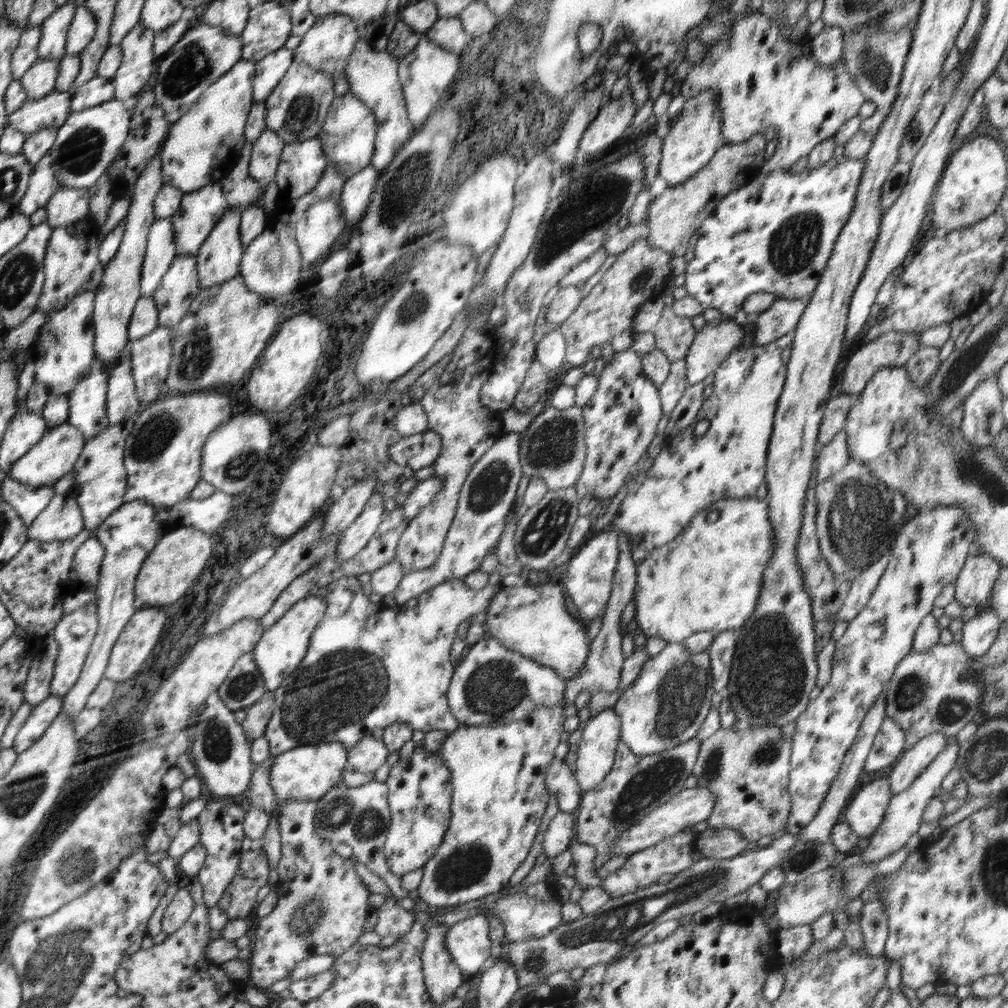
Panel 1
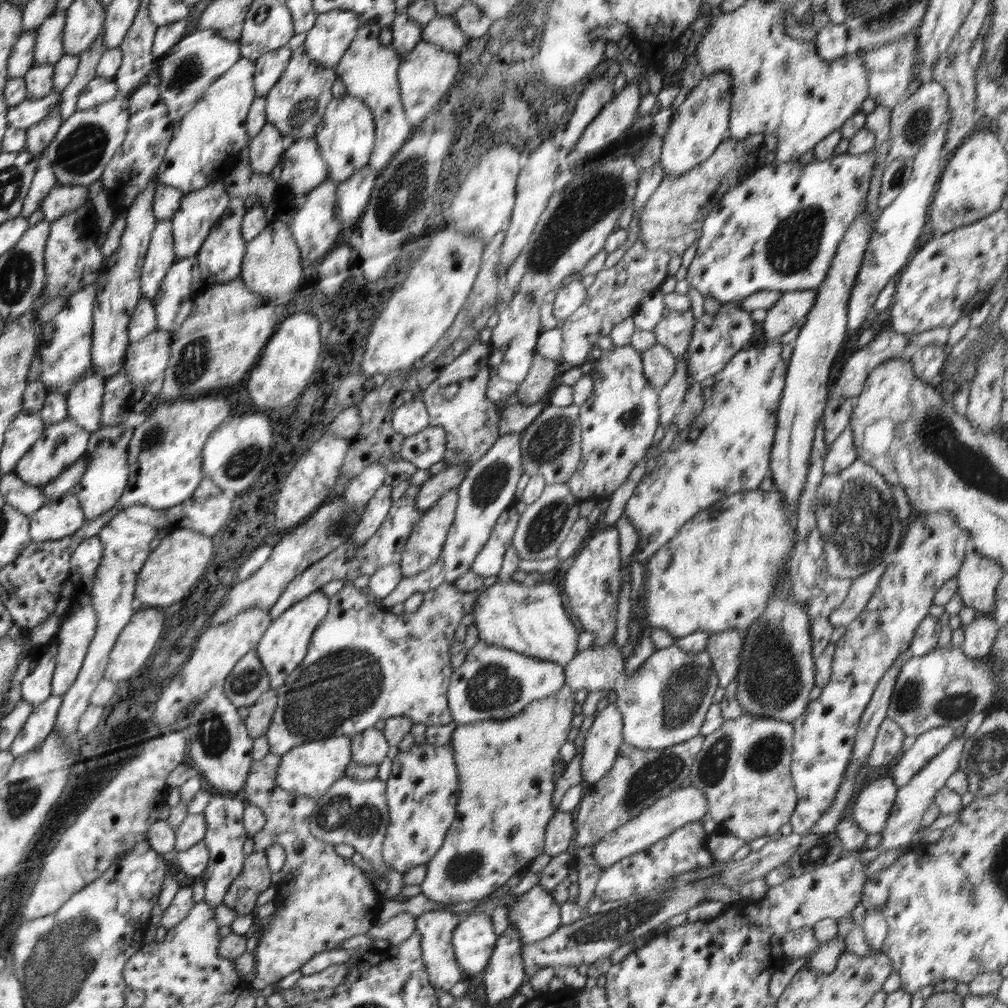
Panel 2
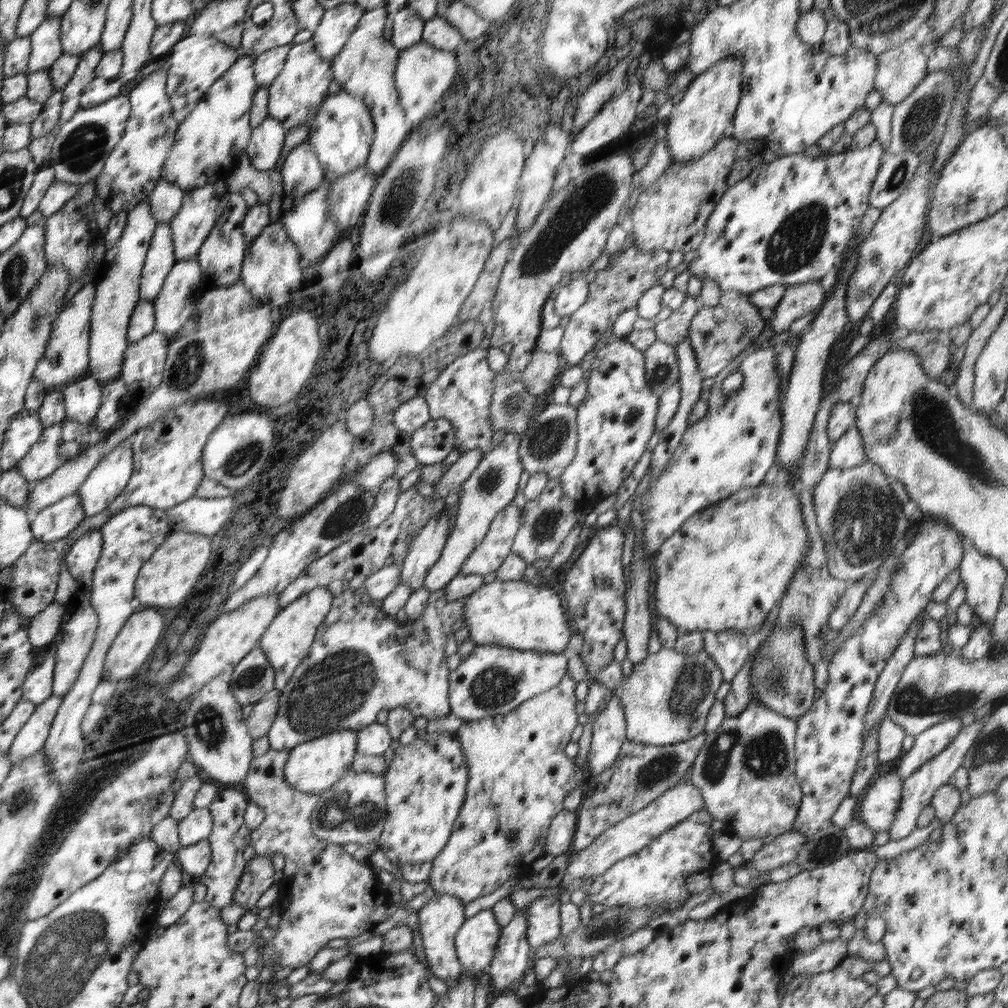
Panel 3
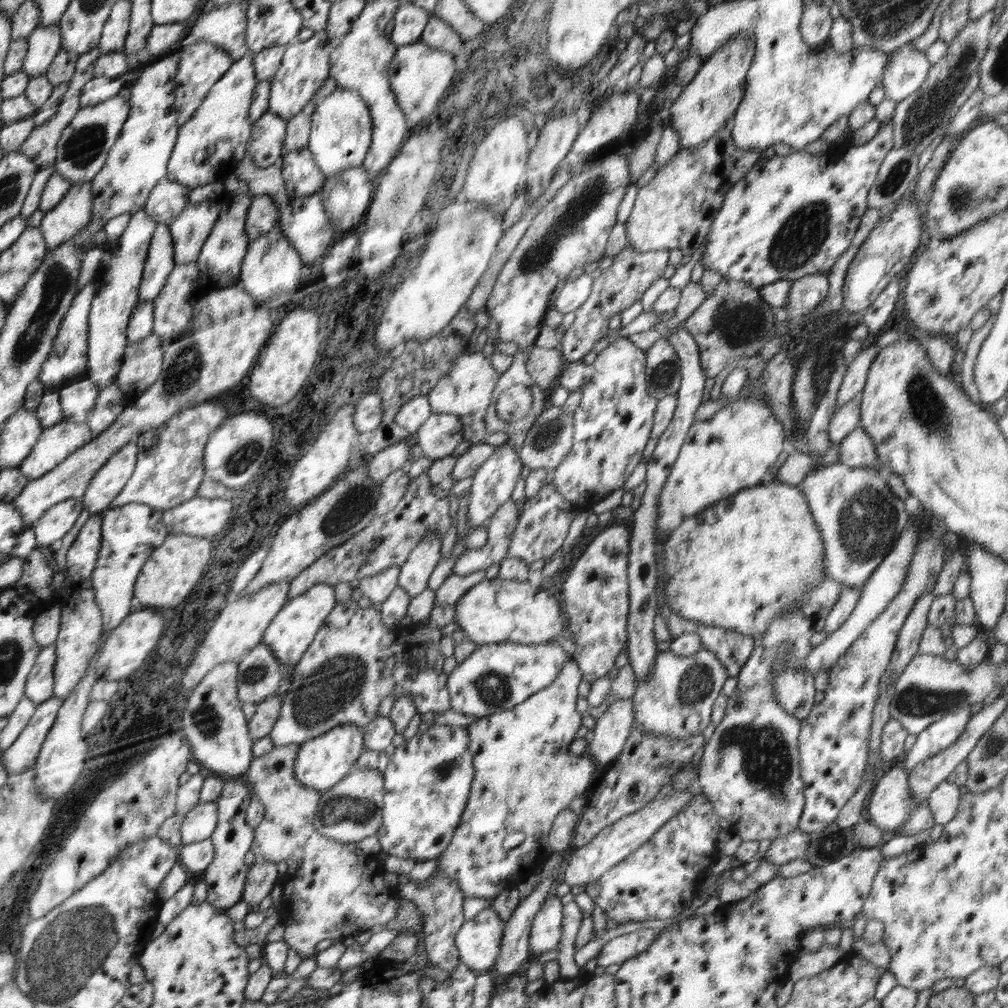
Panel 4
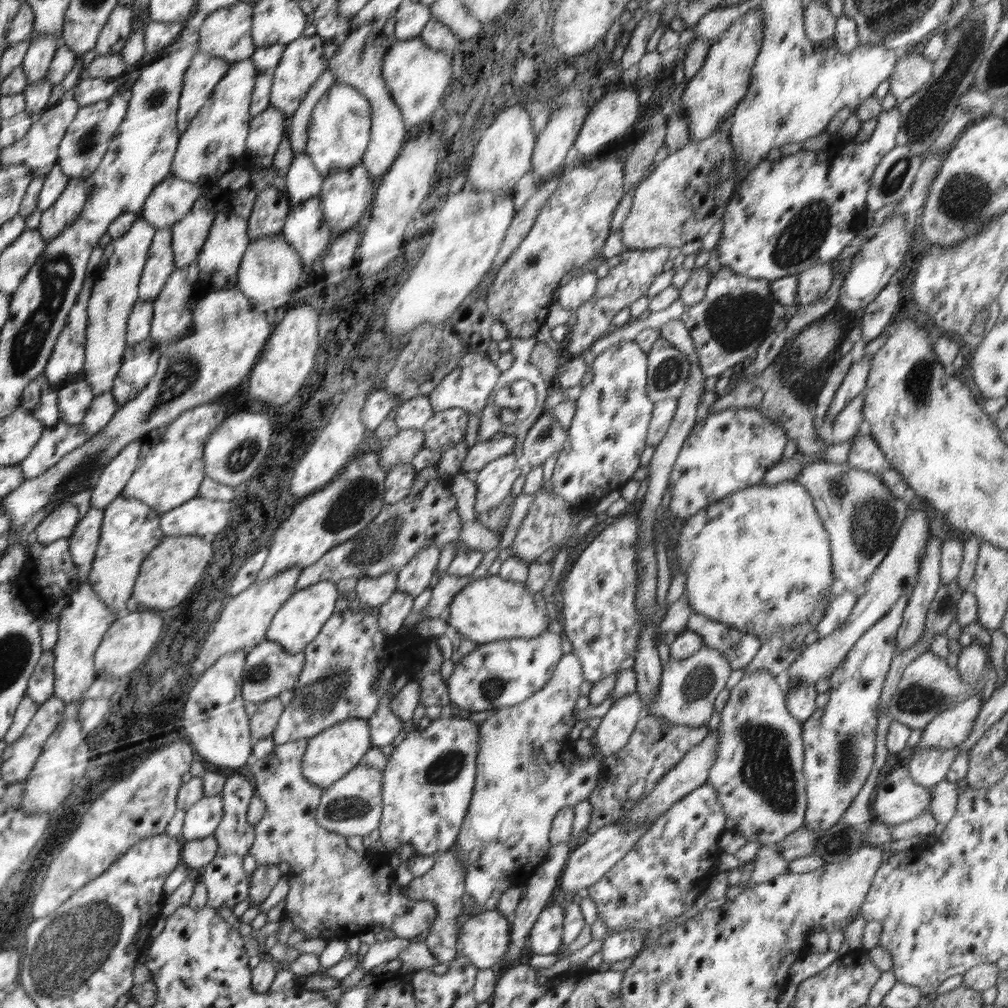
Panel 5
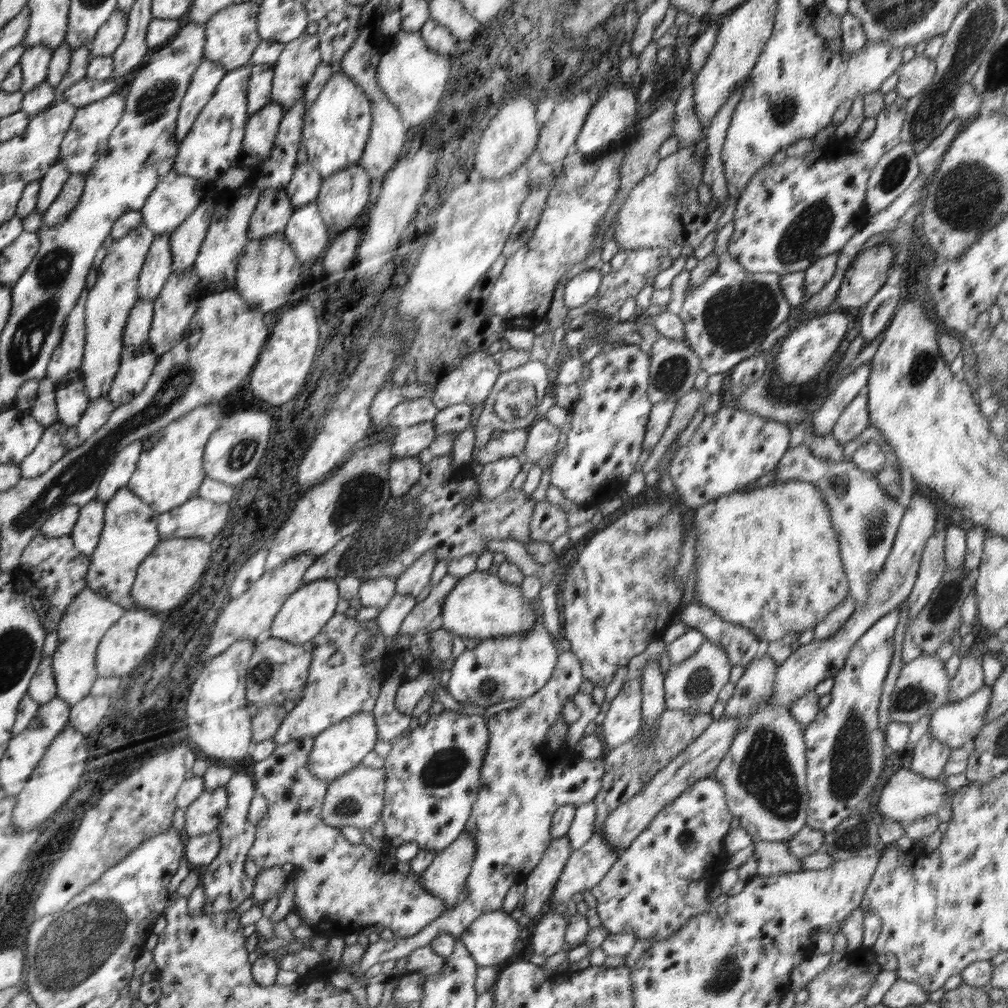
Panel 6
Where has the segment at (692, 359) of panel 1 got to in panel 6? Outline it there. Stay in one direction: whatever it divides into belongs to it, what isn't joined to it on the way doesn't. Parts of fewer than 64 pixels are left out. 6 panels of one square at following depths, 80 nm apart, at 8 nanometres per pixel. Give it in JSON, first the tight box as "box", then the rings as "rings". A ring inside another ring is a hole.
{"box":[678,256,794,375],"rings":[[[724,256],[704,284],[693,286],[691,290],[686,291],[678,316],[683,320],[685,340],[700,358],[701,371],[707,372],[708,375],[730,372],[740,362],[755,356],[772,330],[778,328],[784,321],[788,321],[790,312],[794,309],[780,290],[780,277],[775,272],[746,272],[737,260]]]}

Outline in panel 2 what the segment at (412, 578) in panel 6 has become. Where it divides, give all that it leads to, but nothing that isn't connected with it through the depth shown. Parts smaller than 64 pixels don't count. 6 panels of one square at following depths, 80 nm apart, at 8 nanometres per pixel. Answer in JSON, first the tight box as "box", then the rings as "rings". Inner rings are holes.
{"box":[399,488,457,577],"rings":[[[457,488],[450,489],[450,492],[437,500],[428,510],[428,514],[412,527],[399,562],[404,577],[425,571],[440,556],[447,532],[455,519],[457,497]]]}

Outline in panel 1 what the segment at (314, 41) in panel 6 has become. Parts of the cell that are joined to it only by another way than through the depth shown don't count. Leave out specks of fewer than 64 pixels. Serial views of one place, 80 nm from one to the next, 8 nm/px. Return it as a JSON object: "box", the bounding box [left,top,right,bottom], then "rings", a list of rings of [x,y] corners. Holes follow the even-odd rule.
{"box":[265,61,335,144],"rings":[[[294,61],[283,79],[272,91],[265,103],[266,129],[273,130],[286,144],[300,143],[318,137],[326,120],[333,93],[335,79],[326,72],[318,72],[304,62]]]}

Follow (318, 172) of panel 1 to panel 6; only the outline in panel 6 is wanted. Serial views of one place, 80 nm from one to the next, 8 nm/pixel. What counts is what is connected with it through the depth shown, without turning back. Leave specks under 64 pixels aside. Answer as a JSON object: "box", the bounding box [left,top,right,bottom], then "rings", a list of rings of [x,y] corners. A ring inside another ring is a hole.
{"box":[284,164,322,207],"rings":[[[312,164],[297,166],[292,178],[284,187],[294,207],[303,207],[317,198],[322,181],[321,174],[312,168]]]}

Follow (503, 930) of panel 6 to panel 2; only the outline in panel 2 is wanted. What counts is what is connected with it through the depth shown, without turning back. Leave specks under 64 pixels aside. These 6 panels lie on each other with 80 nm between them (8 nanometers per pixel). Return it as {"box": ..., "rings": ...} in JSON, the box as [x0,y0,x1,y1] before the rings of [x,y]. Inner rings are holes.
{"box":[451,910,499,978],"rings":[[[480,910],[467,914],[453,932],[451,943],[454,954],[466,978],[486,968],[499,937],[493,928],[492,918]]]}

